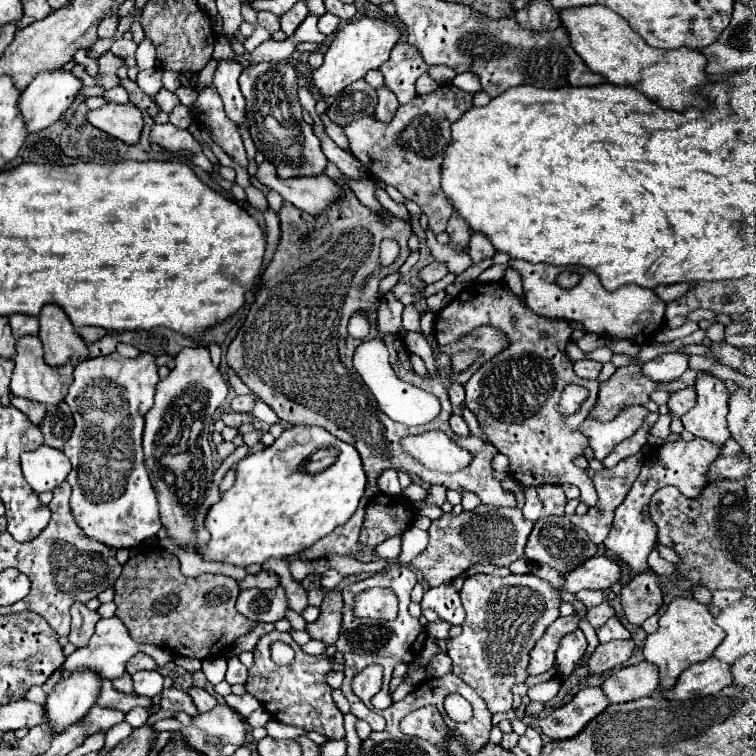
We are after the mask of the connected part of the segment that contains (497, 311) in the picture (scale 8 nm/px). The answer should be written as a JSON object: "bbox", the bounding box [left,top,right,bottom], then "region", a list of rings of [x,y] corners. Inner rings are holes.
{"bbox":[437,282,599,506],"region":[[[473,282],[437,314],[437,320],[441,320],[441,314],[445,314],[443,322],[439,322],[441,344],[449,344],[484,325],[509,336],[511,346],[497,354],[465,384],[465,406],[477,416],[485,440],[509,458],[509,476],[521,486],[575,484],[579,486],[580,502],[593,506],[597,502],[593,482],[583,468],[573,464],[573,458],[583,454],[583,448],[587,446],[587,438],[579,434],[579,424],[597,404],[599,382],[583,380],[573,374],[573,364],[565,354],[565,344],[571,340],[573,332],[569,322],[535,314],[505,286],[505,282]],[[567,384],[585,386],[589,398],[577,414],[561,416],[555,406]]]}

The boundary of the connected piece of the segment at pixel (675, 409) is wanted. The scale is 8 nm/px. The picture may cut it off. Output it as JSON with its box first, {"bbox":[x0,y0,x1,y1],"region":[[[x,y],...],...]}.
{"bbox":[667,390,695,416],"region":[[[679,390],[679,392],[673,392],[667,400],[667,408],[669,408],[669,414],[673,416],[683,416],[687,414],[687,410],[691,410],[691,406],[695,406],[695,390]]]}

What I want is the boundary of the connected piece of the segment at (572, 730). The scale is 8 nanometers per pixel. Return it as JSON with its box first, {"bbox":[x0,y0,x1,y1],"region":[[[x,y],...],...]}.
{"bbox":[535,686,607,740],"region":[[[599,686],[581,688],[575,698],[557,708],[547,718],[537,718],[535,724],[543,730],[543,734],[551,740],[569,740],[577,736],[597,714],[601,714],[607,708],[607,698],[603,698],[603,692]]]}

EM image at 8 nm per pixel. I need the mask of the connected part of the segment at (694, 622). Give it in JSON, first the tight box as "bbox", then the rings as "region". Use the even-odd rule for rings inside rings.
{"bbox":[643,598,723,692],"region":[[[675,598],[659,618],[659,630],[655,634],[649,634],[643,644],[643,660],[659,668],[657,692],[671,690],[679,674],[689,666],[707,660],[721,644],[721,640],[723,630],[715,624],[715,618],[707,610],[707,606],[695,602],[693,598]]]}

